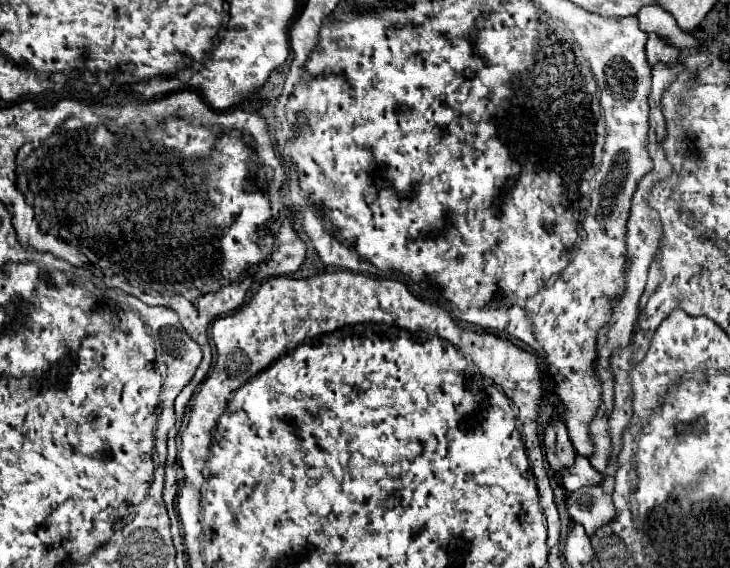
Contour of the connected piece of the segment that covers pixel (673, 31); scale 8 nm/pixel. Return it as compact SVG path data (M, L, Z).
M646 5L646 7L642 7L638 11L636 17L638 17L638 23L640 23L642 31L646 31L646 33L654 31L660 37L668 39L670 45L674 45L678 49L686 49L686 47L696 47L698 45L698 41L692 35L684 33L678 27L676 19L668 11L660 9L660 5Z

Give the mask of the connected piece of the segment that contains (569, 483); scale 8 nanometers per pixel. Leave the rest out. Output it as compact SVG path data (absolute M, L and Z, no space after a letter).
M576 453L574 463L570 467L564 467L560 471L560 479L564 483L564 489L568 491L578 491L584 485L592 485L600 481L600 473L590 465L588 459Z

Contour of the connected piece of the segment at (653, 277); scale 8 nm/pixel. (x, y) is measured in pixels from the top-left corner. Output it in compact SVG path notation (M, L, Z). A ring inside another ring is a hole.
M658 257L654 259L652 263L652 269L650 269L650 275L648 275L648 283L646 283L646 291L642 293L642 299L640 299L640 307L644 307L644 303L648 301L648 297L652 295L652 291L660 285L660 269L658 269Z

